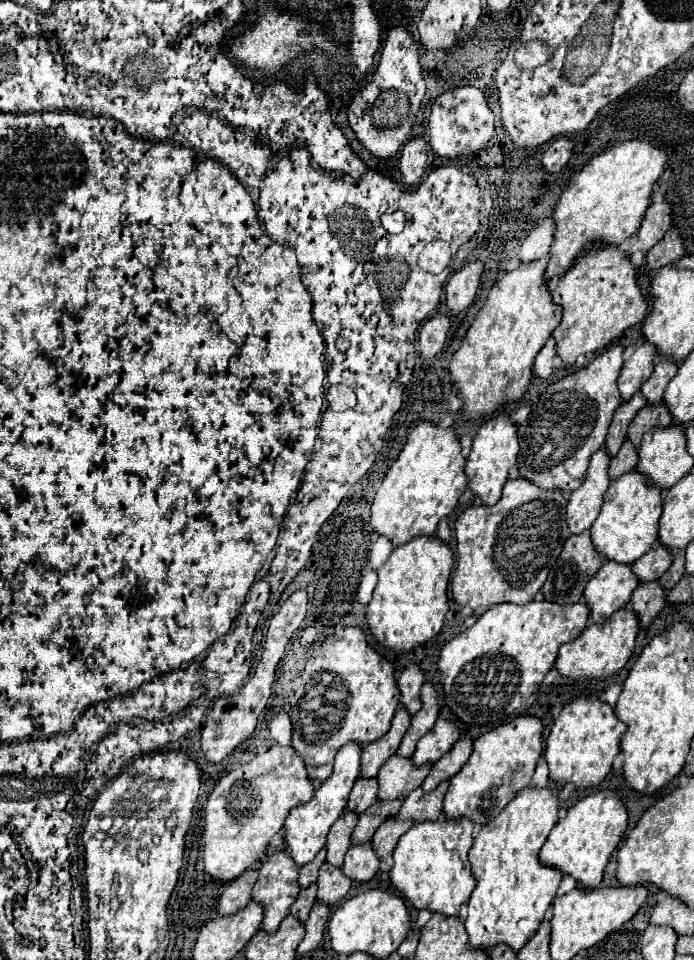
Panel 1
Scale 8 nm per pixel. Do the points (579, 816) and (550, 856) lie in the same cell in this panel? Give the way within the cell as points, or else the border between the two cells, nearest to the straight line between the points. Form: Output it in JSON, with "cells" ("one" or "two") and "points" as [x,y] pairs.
{"cells":"one","points":[[575,825],[566,847]]}

